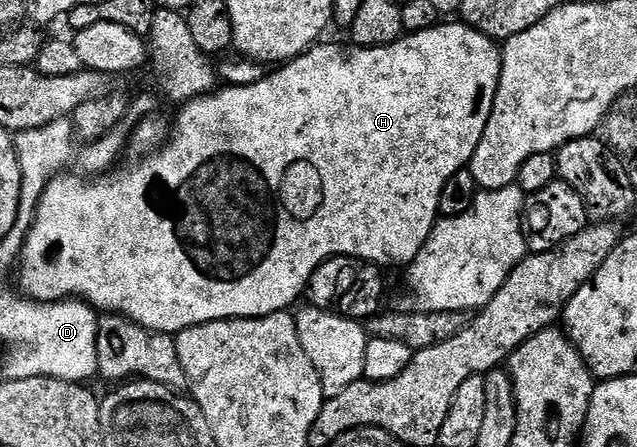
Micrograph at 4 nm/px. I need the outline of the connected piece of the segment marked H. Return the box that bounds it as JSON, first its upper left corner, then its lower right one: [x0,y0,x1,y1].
[16,21,502,336]

